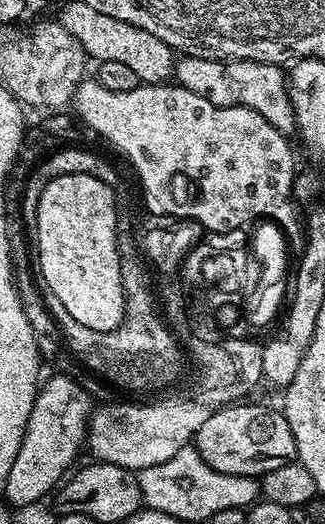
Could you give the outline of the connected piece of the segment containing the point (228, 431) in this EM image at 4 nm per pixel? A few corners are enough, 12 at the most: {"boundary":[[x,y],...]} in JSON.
{"boundary":[[235,402],[194,435],[220,474],[261,478],[298,451],[281,411]]}

